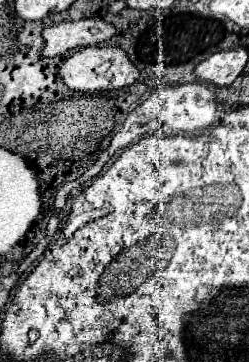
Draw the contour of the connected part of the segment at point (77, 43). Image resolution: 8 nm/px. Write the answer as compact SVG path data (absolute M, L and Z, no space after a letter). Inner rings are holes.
M79 19L79 21L63 21L59 25L51 25L43 29L45 39L45 57L67 55L71 51L79 51L89 45L99 45L109 41L115 35L115 25L103 19Z

